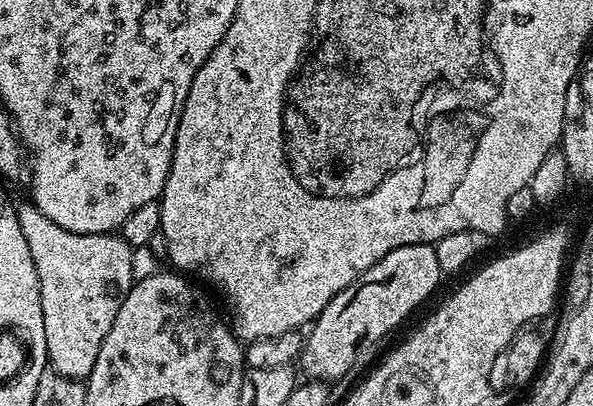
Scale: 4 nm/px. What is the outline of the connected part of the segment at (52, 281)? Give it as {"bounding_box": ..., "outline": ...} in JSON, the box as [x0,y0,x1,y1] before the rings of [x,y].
{"bounding_box":[16,204,134,380],"outline":[[[31,204],[17,205],[16,215],[18,216],[18,224],[22,224],[22,236],[26,236],[26,244],[30,248],[30,260],[34,260],[34,268],[38,272],[38,284],[42,292],[42,320],[44,321],[44,348],[46,359],[48,358],[47,365],[55,370],[57,374],[67,378],[86,380],[94,368],[98,348],[102,348],[102,340],[106,340],[106,332],[110,332],[110,324],[114,324],[114,316],[118,316],[118,308],[122,308],[122,300],[128,295],[132,287],[134,279],[130,268],[130,260],[132,259],[133,247],[128,246],[126,240],[116,232],[111,234],[71,234],[66,232],[62,228],[58,228],[58,224],[46,220],[46,216],[42,216],[42,212],[38,212],[38,208]]]}

